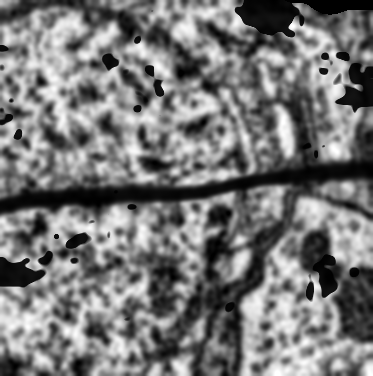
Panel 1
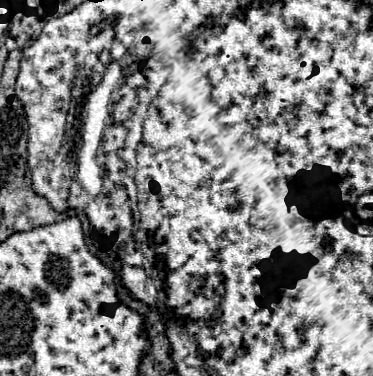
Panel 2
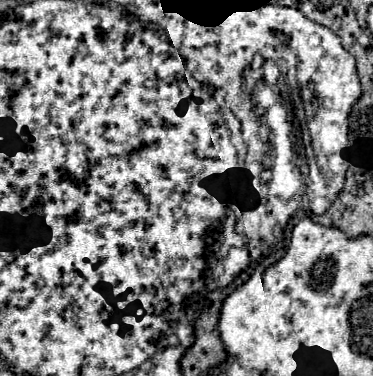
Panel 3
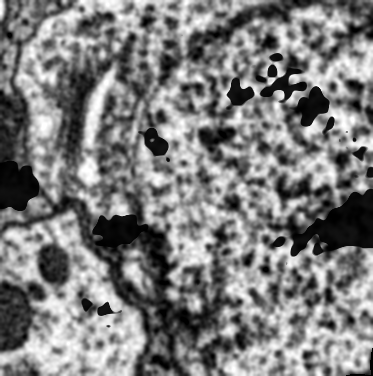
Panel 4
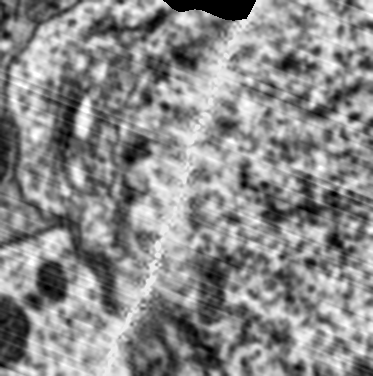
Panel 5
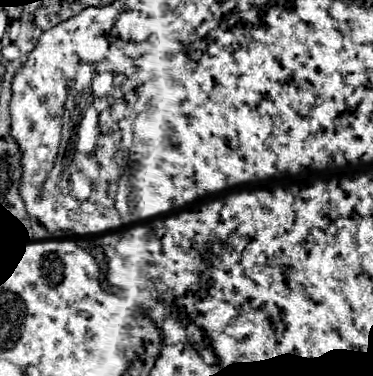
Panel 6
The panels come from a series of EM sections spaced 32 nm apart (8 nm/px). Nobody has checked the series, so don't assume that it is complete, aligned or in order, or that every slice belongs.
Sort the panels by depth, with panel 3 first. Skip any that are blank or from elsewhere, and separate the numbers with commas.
3, 4, 2, 1, 5, 6

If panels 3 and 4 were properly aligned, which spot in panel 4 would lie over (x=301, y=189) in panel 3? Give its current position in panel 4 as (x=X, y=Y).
(x=74, y=177)

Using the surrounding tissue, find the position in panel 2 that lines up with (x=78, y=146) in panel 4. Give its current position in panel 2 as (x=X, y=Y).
(x=82, y=151)

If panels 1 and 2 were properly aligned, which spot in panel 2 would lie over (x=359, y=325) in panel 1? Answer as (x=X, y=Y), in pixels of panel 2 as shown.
(x=15, y=346)

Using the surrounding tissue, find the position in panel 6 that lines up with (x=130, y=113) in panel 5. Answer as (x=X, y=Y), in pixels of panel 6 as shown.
(x=136, y=122)

